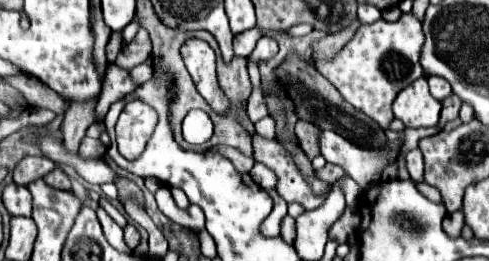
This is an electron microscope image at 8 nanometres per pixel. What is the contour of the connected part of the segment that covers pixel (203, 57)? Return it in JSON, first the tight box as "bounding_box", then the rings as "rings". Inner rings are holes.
{"bounding_box":[181,39,227,111],"rings":[[[189,39],[181,47],[181,55],[183,55],[183,61],[187,65],[189,75],[193,77],[193,83],[195,83],[199,95],[215,111],[225,111],[227,109],[227,97],[223,95],[223,91],[217,85],[213,49],[201,39]]]}

